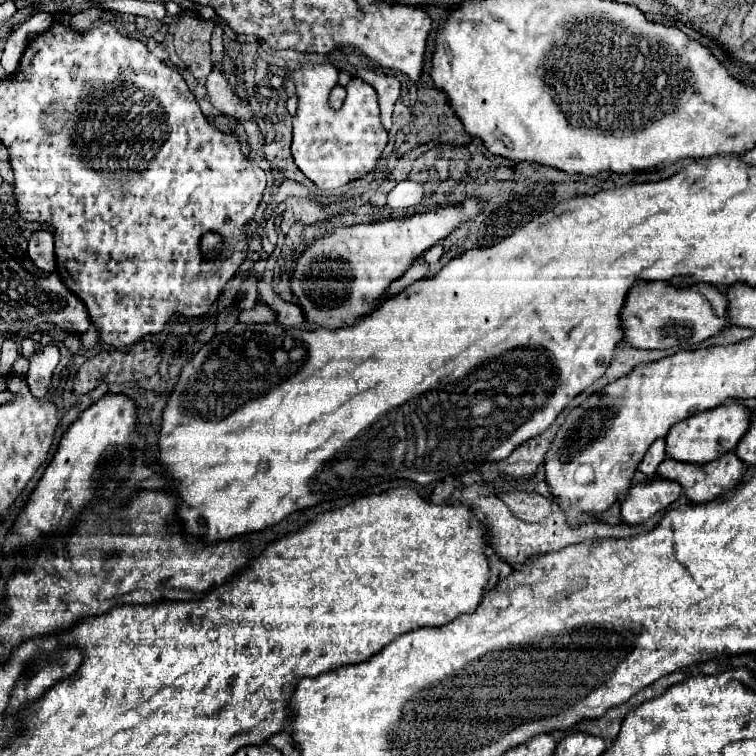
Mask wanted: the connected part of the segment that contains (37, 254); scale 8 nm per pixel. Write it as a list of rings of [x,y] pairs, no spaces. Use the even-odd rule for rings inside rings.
[[[49,230],[33,232],[27,254],[43,274],[55,272],[57,266],[55,266],[55,254],[53,254],[53,234]]]

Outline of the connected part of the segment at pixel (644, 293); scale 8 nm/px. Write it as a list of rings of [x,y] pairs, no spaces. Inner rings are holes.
[[[639,282],[627,296],[623,308],[625,342],[635,348],[673,348],[683,344],[699,344],[707,338],[723,334],[731,328],[727,294],[709,284],[689,288],[673,288],[665,282]],[[713,298],[713,308],[711,308]]]

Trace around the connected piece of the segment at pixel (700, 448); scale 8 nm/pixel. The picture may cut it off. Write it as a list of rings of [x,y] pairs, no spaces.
[[[727,402],[715,410],[701,412],[697,416],[691,416],[675,424],[669,430],[667,456],[681,462],[691,462],[691,464],[707,464],[727,452],[733,452],[741,436],[745,436],[745,432],[749,430],[749,424],[751,424],[751,410],[739,402]]]

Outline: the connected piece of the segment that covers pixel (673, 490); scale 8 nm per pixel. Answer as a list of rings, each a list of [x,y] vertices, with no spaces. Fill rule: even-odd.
[[[651,478],[647,482],[635,484],[629,488],[627,498],[621,502],[621,516],[627,524],[639,524],[645,522],[647,518],[651,518],[653,514],[669,508],[677,498],[681,496],[681,486],[673,480],[665,480],[665,478]]]

